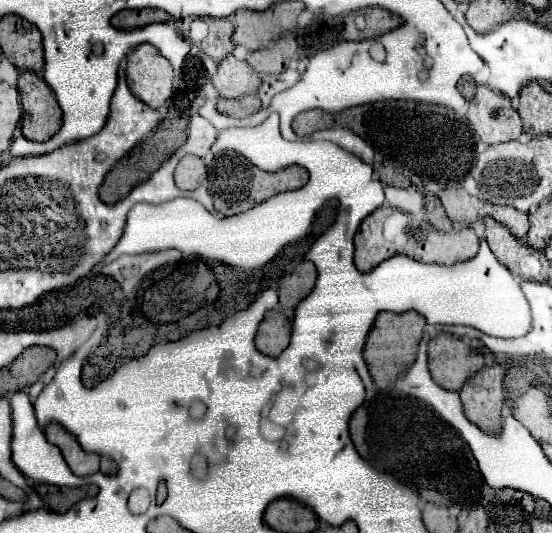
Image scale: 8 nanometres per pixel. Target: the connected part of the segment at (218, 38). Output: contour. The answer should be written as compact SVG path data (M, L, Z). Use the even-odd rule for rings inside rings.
M206 18L208 24L208 36L202 42L194 42L198 44L206 54L210 54L216 60L222 60L226 54L230 54L234 50L234 44L230 42L230 34L234 30L232 22L228 18Z

